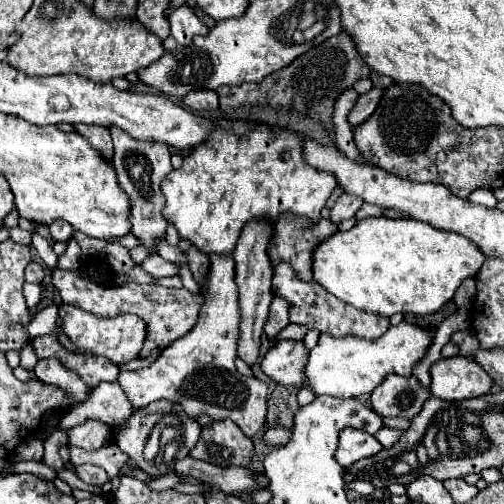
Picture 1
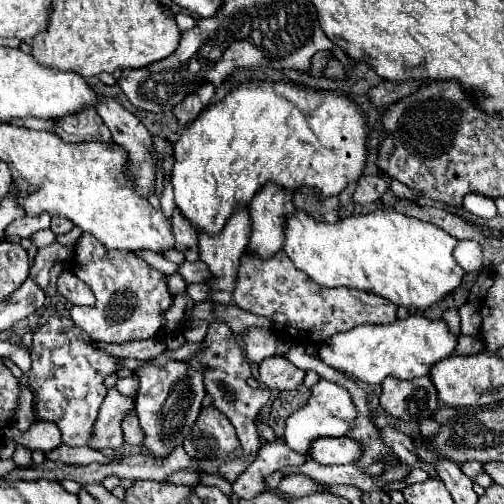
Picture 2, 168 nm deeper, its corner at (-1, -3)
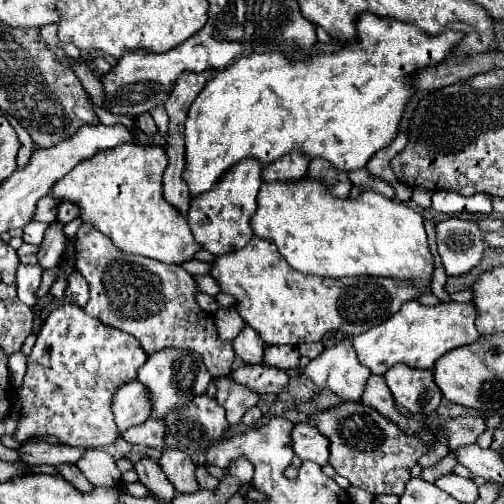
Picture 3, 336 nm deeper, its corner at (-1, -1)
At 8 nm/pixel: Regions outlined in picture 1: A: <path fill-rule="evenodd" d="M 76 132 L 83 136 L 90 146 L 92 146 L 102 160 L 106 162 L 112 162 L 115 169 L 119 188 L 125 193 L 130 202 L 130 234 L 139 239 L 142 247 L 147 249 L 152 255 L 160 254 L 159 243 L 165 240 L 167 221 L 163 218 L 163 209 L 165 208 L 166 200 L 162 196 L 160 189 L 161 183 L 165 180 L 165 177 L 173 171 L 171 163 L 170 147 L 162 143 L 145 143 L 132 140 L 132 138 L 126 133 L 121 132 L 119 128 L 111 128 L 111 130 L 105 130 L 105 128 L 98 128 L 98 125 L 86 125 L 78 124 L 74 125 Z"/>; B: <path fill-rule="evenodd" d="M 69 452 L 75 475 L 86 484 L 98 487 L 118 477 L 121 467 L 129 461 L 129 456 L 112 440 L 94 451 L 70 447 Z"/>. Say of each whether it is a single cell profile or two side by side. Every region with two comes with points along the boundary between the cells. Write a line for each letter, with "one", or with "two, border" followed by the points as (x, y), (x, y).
A: two, border (110, 130), (113, 146), (112, 161)
B: two, border (74, 466), (82, 463), (100, 466), (106, 472), (108, 479)

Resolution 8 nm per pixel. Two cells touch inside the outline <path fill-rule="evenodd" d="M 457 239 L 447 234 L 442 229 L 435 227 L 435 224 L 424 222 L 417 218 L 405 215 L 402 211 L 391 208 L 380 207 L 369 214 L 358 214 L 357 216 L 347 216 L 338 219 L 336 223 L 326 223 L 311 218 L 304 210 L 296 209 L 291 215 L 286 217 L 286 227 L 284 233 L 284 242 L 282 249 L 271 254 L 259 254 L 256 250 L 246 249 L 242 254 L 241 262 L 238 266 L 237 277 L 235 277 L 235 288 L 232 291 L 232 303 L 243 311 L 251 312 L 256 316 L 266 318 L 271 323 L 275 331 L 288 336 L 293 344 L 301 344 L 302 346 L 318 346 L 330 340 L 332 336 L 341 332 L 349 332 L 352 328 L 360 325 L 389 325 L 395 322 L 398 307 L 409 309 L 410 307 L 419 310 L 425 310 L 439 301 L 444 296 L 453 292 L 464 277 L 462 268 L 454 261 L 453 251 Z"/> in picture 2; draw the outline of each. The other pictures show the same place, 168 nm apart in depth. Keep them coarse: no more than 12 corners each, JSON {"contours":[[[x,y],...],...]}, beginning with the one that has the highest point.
{"contours":[[[380,207],[296,209],[282,250],[322,287],[425,310],[464,277],[457,239]],[[286,252],[242,254],[232,303],[293,344],[395,322],[370,291],[326,288]]]}

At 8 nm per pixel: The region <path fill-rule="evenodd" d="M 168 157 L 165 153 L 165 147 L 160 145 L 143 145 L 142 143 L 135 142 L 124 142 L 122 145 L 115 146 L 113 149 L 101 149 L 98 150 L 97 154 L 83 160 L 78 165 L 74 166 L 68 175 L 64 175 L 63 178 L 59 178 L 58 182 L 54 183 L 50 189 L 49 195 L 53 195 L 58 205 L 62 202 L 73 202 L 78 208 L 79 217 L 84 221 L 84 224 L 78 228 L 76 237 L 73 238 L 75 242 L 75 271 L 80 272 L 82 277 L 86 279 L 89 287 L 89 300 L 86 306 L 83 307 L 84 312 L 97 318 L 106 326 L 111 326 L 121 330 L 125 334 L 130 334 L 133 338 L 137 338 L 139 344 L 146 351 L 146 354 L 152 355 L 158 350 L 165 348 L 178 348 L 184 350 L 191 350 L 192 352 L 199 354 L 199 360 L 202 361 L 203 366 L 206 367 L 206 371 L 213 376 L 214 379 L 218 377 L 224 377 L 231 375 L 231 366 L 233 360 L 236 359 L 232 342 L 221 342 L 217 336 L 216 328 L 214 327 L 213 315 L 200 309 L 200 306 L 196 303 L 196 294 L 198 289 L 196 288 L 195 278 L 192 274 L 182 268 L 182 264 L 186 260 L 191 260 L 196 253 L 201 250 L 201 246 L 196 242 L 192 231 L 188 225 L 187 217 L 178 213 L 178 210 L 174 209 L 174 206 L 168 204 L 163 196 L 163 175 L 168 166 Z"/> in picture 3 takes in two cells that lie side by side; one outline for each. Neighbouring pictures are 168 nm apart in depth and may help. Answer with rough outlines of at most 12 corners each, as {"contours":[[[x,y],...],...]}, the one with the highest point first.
{"contours":[[[124,142],[50,189],[127,254],[201,250],[163,196],[165,147]],[[91,224],[75,235],[86,314],[148,355],[191,350],[214,379],[232,342],[182,265],[127,254]]]}

